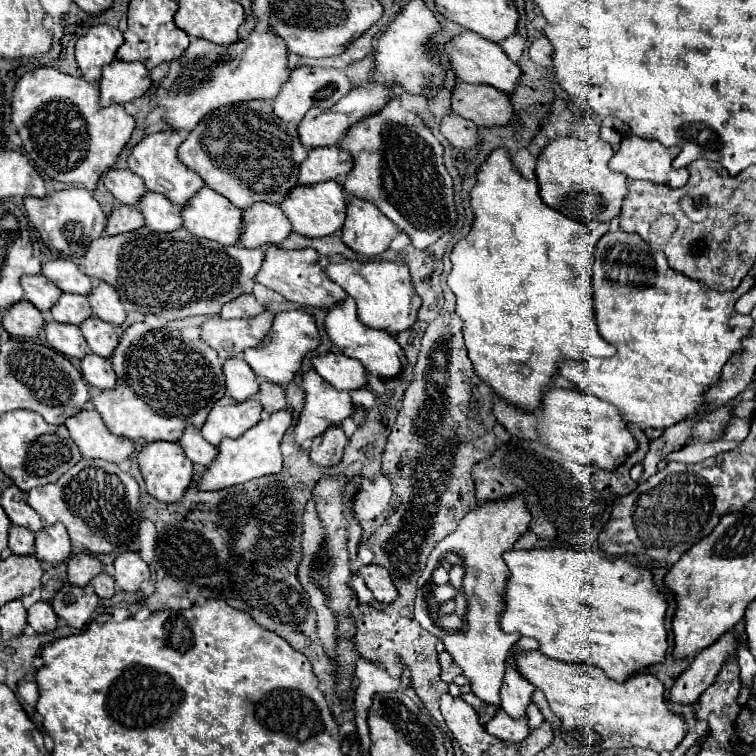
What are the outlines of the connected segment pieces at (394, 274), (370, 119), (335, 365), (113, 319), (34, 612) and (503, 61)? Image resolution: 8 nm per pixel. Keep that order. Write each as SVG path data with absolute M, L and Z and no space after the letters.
M350 258L342 260L330 260L326 266L328 276L346 290L348 296L356 300L358 318L370 326L380 328L390 334L398 334L406 328L410 328L416 320L420 298L414 292L412 280L410 280L410 268L406 264L378 260L378 262L358 262Z
M390 98L386 106L362 118L354 126L348 128L348 134L338 144L340 150L348 150L354 158L354 168L350 170L344 190L352 196L360 196L372 204L376 204L382 214L386 214L402 232L406 232L412 240L412 244L418 250L424 250L432 246L442 234L446 234L454 222L456 222L456 208L454 208L454 190L452 190L452 178L444 168L442 160L442 146L430 132L430 128L420 120L418 114L404 110L398 98Z
M342 352L314 356L312 366L336 390L356 390L366 382L366 370L362 364L356 358L344 356Z
M96 282L94 288L90 290L90 294L86 296L92 308L92 314L98 316L104 322L110 322L114 326L120 326L126 318L126 312L122 308L120 296L116 294L116 290L106 284L106 282Z
M36 602L28 608L28 624L36 632L52 632L56 628L56 614L48 602Z
M460 32L458 36L450 38L444 44L444 54L448 56L448 62L454 70L454 74L464 80L464 82L480 82L480 84L490 84L494 88L498 88L500 92L512 92L516 88L516 82L520 78L520 68L516 62L512 62L498 44L484 40L480 34L476 32Z

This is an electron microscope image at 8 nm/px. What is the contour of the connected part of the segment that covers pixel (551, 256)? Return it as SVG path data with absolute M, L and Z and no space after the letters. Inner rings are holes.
M496 148L490 152L490 156L478 166L476 170L476 184L470 192L470 206L474 210L474 222L472 222L472 230L468 236L464 236L450 254L452 260L452 272L448 276L448 286L456 296L456 314L462 318L464 326L462 326L462 336L468 348L468 356L474 364L476 374L492 386L492 390L502 396L504 400L516 404L522 410L534 410L540 406L542 400L542 392L546 390L546 384L550 382L550 378L556 374L558 364L568 356L572 360L586 360L586 358L610 358L616 354L616 348L612 348L604 338L600 338L598 328L596 328L596 312L594 312L594 288L592 288L592 274L594 265L594 248L596 242L608 232L610 222L576 222L566 218L564 214L552 210L548 204L542 202L542 198L538 196L538 182L536 180L528 180L524 178L516 166L510 160L510 152L506 152L504 148Z

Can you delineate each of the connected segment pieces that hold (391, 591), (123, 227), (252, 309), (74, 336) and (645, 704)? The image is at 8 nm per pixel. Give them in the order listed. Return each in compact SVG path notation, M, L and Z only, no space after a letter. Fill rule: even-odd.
M368 564L368 566L360 568L356 574L366 582L366 586L372 590L374 598L376 598L380 604L390 604L390 602L398 596L396 588L394 588L394 584L392 584L392 578L390 578L390 574L388 574L388 570L380 568L380 566L376 566L376 564Z
M116 206L112 210L112 214L106 220L106 234L114 236L114 234L122 234L122 232L130 232L136 230L144 224L144 216L140 216L140 210L136 206Z
M244 294L244 296L238 296L236 300L224 304L220 316L222 318L254 318L260 312L264 312L264 306L252 294Z
M46 320L44 334L48 344L68 358L84 358L88 354L88 344L84 344L84 336L78 326Z
M540 650L516 652L514 656L518 672L544 692L552 712L562 722L562 738L572 748L590 754L630 746L670 752L682 742L688 730L682 718L666 708L664 686L652 674L636 672L624 682L616 682L598 666L558 662L544 656Z

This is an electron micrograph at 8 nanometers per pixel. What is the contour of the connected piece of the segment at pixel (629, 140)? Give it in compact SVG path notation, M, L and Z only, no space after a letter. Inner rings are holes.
M624 136L620 142L620 148L610 158L608 166L616 172L622 172L628 180L648 180L654 184L666 184L672 188L682 188L688 182L688 170L672 170L670 162L676 158L678 148L664 148L656 140L646 140L640 136Z

